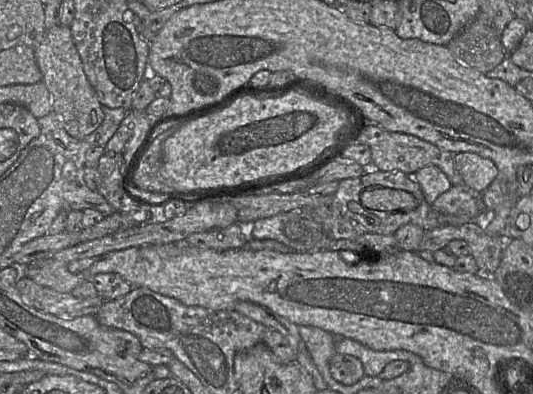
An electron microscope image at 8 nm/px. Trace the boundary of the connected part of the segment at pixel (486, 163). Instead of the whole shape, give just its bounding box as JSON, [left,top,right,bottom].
[454,152,499,193]

